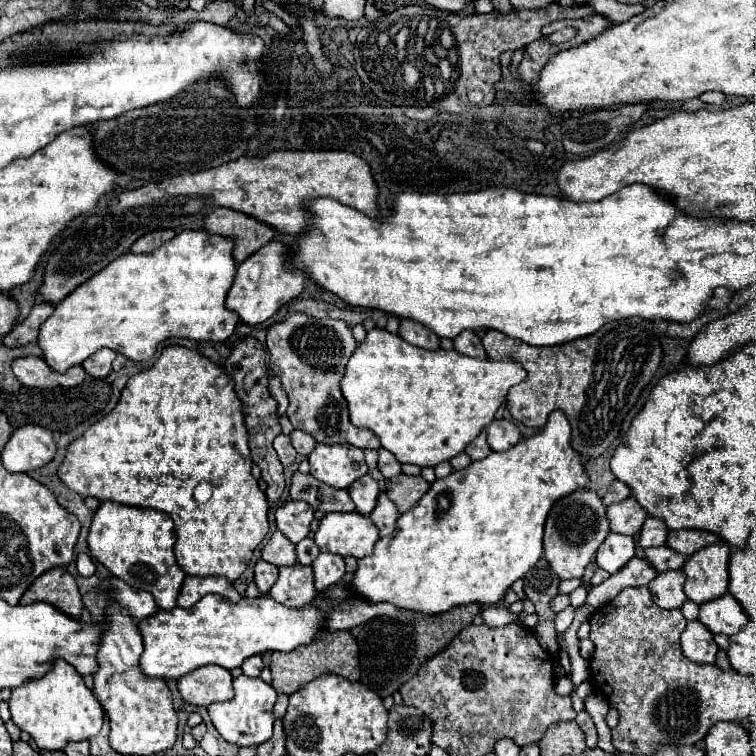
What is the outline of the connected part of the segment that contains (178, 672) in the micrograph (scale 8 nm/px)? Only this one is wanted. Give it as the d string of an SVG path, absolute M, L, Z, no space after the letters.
M206 595L190 609L176 607L172 611L158 611L154 617L138 623L144 639L140 669L150 677L164 679L178 679L210 663L234 669L252 655L262 655L266 651L294 651L300 645L312 643L318 639L326 621L328 615L324 615L314 603L290 609L270 597L244 597L238 603L228 603L228 599L220 595Z

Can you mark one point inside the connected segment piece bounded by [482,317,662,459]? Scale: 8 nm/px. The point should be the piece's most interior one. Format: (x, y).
(596, 380)

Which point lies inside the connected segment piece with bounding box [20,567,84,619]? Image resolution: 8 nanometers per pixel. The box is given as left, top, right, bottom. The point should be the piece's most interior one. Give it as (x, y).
(57, 587)

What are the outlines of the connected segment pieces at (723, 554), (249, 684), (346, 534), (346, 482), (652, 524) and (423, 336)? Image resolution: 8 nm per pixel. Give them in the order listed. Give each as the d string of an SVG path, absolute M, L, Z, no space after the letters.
M712 543L694 555L690 555L684 563L686 583L684 591L690 601L702 605L716 597L728 593L728 557L730 545Z
M240 675L234 679L234 699L224 701L224 703L212 703L208 707L210 719L218 733L222 735L224 741L236 745L236 747L246 747L246 745L260 745L272 737L272 727L274 727L274 703L276 703L276 691L264 683L260 677L252 679L246 675Z
M328 513L316 531L316 545L320 551L336 553L340 557L366 557L372 553L374 543L380 539L378 527L370 517L352 513Z
M316 445L308 457L310 475L318 481L348 489L356 479L368 473L364 463L364 451L352 445Z
M646 517L642 529L640 529L640 545L646 547L660 547L666 545L666 535L668 535L668 527L664 525L662 519L656 517Z
M402 319L398 335L416 347L424 347L424 349L438 349L440 347L440 339L436 337L436 333L428 331L424 325L420 325L416 321Z

